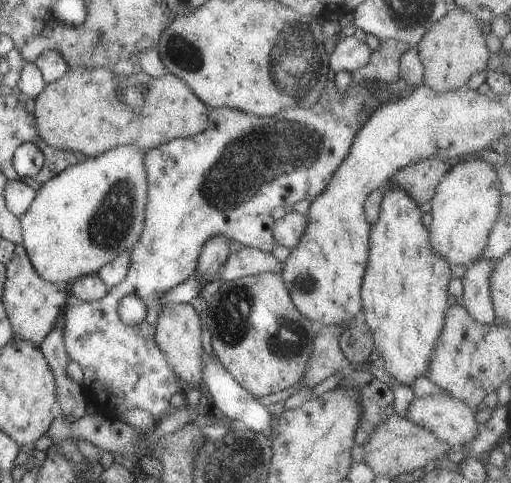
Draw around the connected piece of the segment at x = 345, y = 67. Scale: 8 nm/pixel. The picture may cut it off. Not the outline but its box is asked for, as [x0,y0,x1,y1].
[329,37,372,71]

